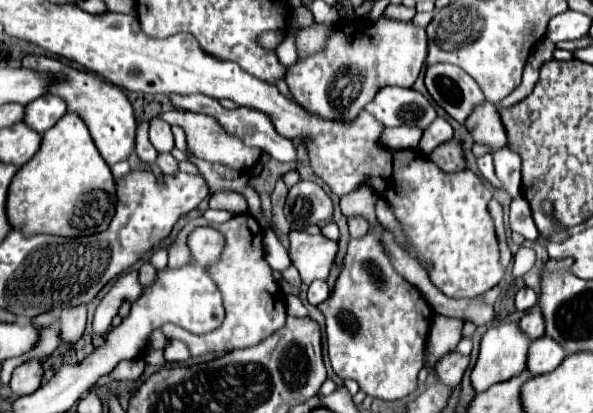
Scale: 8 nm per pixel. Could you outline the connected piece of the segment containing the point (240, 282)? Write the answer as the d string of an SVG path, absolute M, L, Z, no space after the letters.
M248 213L234 215L226 223L210 223L204 217L188 221L184 225L184 229L176 235L176 239L168 245L168 265L170 267L182 267L188 263L190 251L186 247L186 237L192 229L196 229L200 225L212 225L214 229L222 231L226 237L226 249L222 253L222 259L210 269L212 279L218 283L218 289L222 289L226 319L218 329L204 333L204 335L194 335L190 331L174 327L174 325L162 327L162 333L168 339L184 341L188 345L192 357L204 355L204 353L228 353L234 349L258 345L262 339L270 337L274 331L278 331L286 323L286 303L282 297L284 291L272 279L272 269L264 259L264 243L262 243L264 229Z

